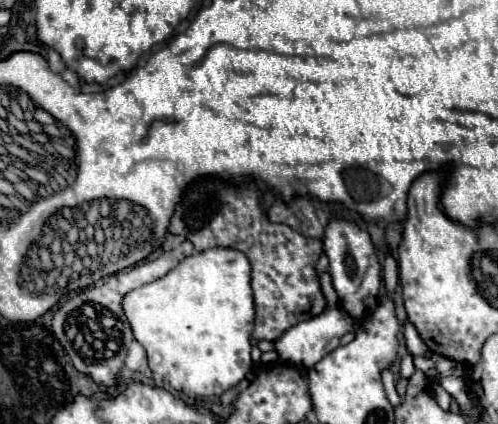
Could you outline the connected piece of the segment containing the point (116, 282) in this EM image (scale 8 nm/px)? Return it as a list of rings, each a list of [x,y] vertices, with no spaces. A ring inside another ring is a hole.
[[[176,247],[172,251],[162,253],[154,261],[138,263],[138,265],[134,265],[130,269],[124,269],[124,271],[120,271],[116,275],[104,277],[94,287],[84,289],[76,297],[68,299],[56,311],[56,315],[52,319],[52,331],[54,331],[56,339],[62,343],[62,347],[66,349],[66,353],[70,355],[70,359],[72,359],[72,363],[74,363],[74,367],[78,371],[88,373],[100,385],[112,385],[114,383],[118,371],[124,365],[124,357],[126,357],[128,345],[134,339],[132,331],[130,331],[130,325],[126,321],[126,315],[120,313],[122,297],[132,289],[138,289],[138,287],[142,287],[146,283],[156,281],[158,277],[164,277],[184,257],[186,257],[186,253],[182,251],[182,247]],[[104,309],[108,309],[112,313],[112,319],[104,319]]]

